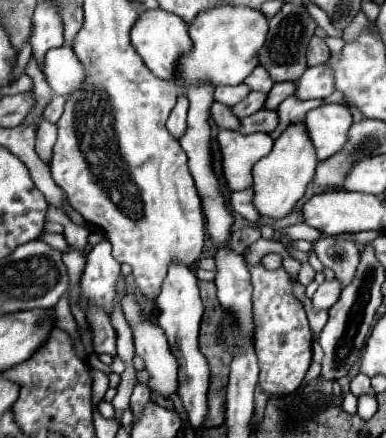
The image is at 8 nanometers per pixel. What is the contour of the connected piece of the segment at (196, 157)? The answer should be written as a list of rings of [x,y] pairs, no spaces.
[[[201,81],[199,85],[189,85],[187,87],[187,97],[189,97],[189,115],[187,115],[187,131],[185,135],[179,139],[183,151],[189,157],[189,171],[195,179],[199,197],[201,197],[201,205],[203,205],[203,213],[205,213],[205,227],[209,233],[209,239],[213,243],[213,249],[231,249],[229,247],[229,237],[231,237],[231,227],[233,227],[233,213],[231,209],[227,209],[225,197],[221,193],[219,187],[219,177],[213,171],[213,157],[211,157],[211,127],[209,127],[209,115],[211,115],[211,105],[213,105],[213,91],[215,85],[209,81]]]

